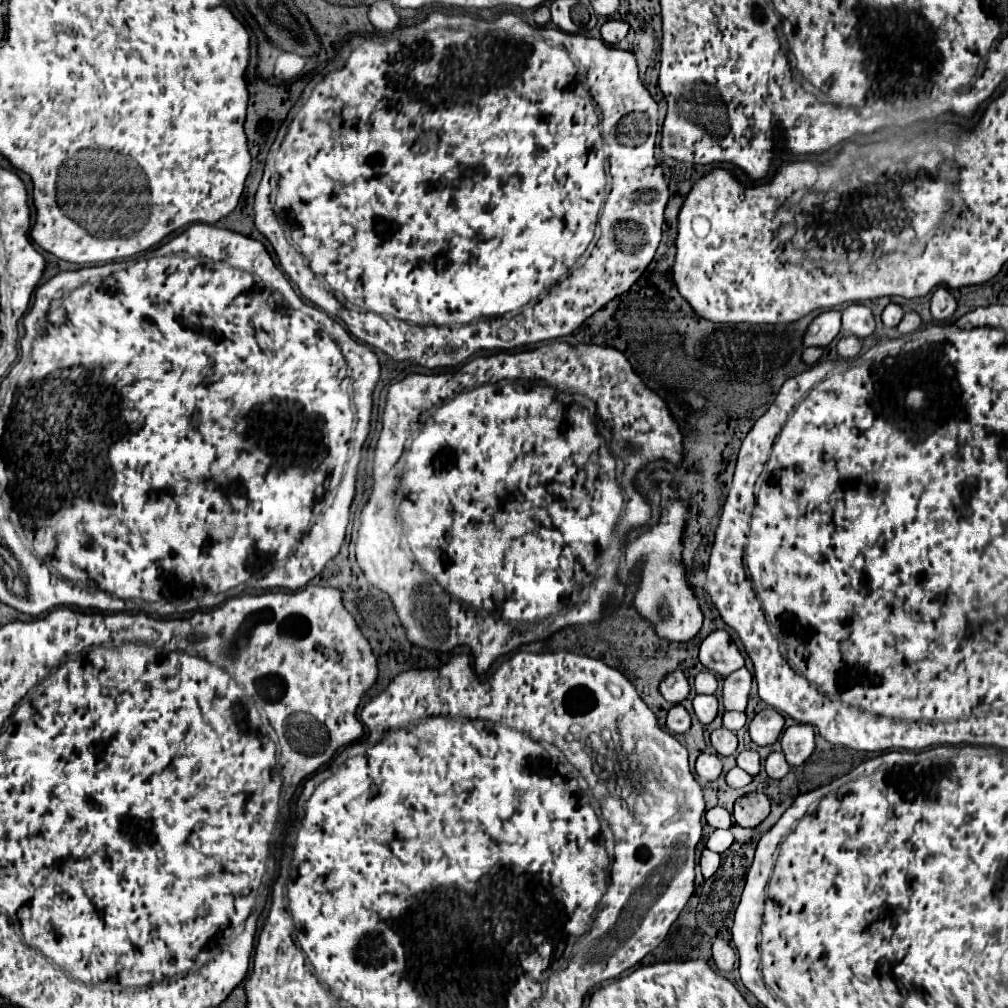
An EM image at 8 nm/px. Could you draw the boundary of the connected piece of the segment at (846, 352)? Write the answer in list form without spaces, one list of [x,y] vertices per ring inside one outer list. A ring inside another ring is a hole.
[[[844,336],[844,338],[840,338],[836,348],[838,348],[838,356],[842,356],[842,358],[854,358],[860,352],[862,342],[856,340],[854,336]]]

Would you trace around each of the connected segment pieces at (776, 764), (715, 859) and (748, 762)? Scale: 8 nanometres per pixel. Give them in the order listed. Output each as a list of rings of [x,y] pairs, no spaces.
[[[772,752],[772,754],[768,754],[768,758],[764,762],[764,768],[766,768],[766,774],[770,778],[784,778],[788,774],[790,766],[788,766],[782,752]]]
[[[704,848],[702,856],[700,856],[700,866],[702,866],[704,878],[710,878],[718,870],[718,866],[720,866],[720,854]]]
[[[744,750],[738,754],[738,768],[742,768],[744,772],[748,772],[750,776],[756,776],[760,770],[760,756],[754,750]]]

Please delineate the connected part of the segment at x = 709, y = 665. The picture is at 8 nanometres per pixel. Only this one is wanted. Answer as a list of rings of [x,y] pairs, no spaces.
[[[714,630],[700,644],[698,658],[706,670],[710,670],[722,678],[726,678],[728,674],[732,674],[734,670],[744,666],[744,658],[726,630]]]

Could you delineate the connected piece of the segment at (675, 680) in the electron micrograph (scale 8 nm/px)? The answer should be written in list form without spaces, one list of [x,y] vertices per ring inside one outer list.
[[[676,670],[676,672],[670,672],[670,674],[660,682],[660,692],[662,692],[662,696],[664,696],[668,702],[678,704],[678,702],[682,702],[682,700],[688,696],[690,686],[688,686],[686,676],[684,676],[680,670]]]

